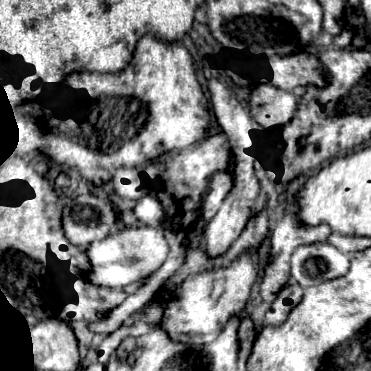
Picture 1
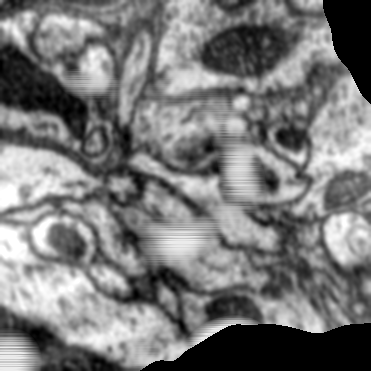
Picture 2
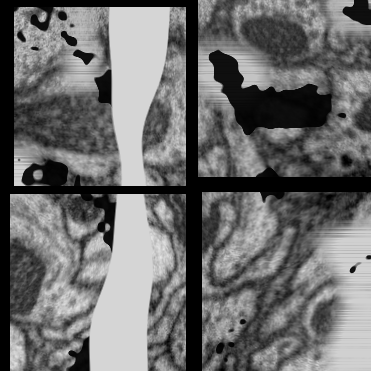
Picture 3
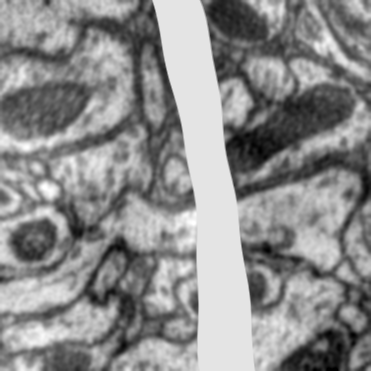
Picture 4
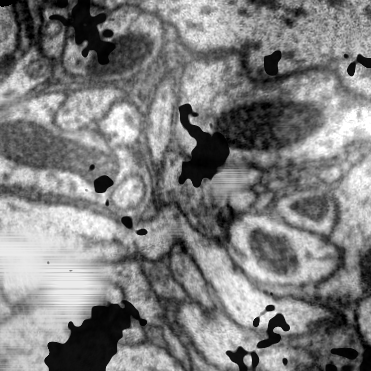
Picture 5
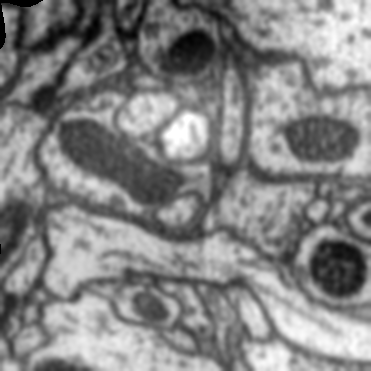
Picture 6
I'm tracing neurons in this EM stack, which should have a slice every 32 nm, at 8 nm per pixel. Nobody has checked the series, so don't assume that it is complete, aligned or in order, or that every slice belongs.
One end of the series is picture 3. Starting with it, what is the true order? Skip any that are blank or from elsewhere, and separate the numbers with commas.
3, 1, 2, 5, 4, 6

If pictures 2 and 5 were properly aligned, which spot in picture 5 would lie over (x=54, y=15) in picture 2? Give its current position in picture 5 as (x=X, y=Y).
(x=80, y=92)

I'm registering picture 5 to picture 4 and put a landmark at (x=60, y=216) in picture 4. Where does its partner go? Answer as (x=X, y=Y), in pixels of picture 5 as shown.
(x=238, y=224)

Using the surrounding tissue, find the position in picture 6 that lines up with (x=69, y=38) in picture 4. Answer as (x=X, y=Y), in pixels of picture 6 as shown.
(x=319, y=73)

